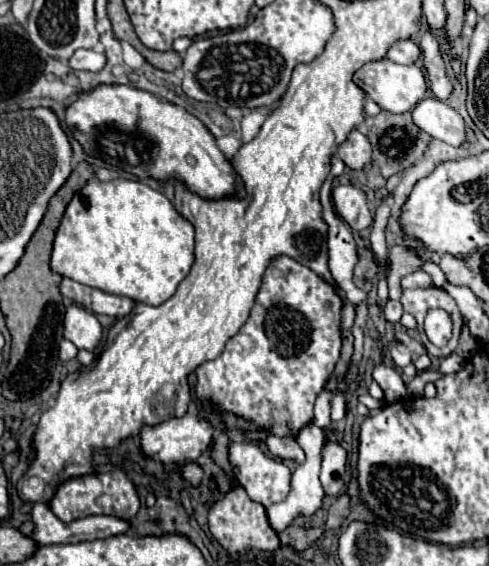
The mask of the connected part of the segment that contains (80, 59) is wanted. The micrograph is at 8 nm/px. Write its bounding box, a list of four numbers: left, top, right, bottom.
[70,49,106,71]

